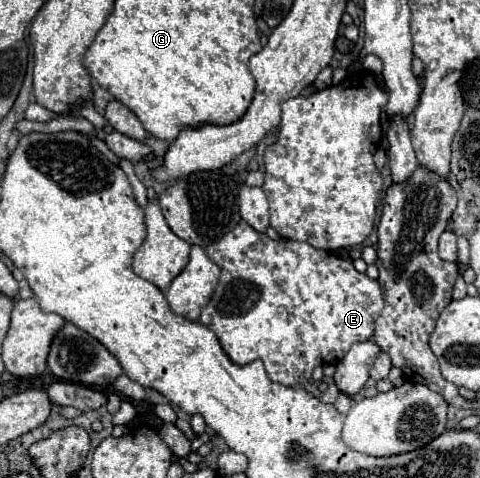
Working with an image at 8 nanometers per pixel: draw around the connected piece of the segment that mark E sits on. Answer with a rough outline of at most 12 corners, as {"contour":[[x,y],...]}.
{"contour":[[240,221],[200,323],[288,387],[370,339],[378,281]]}

